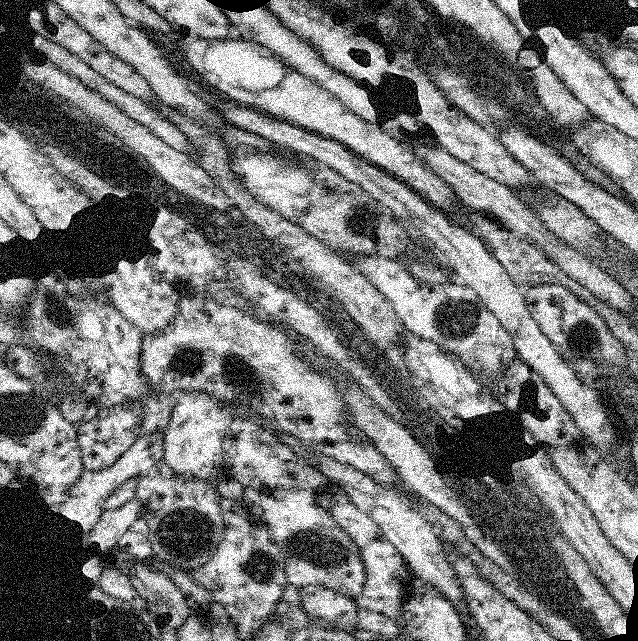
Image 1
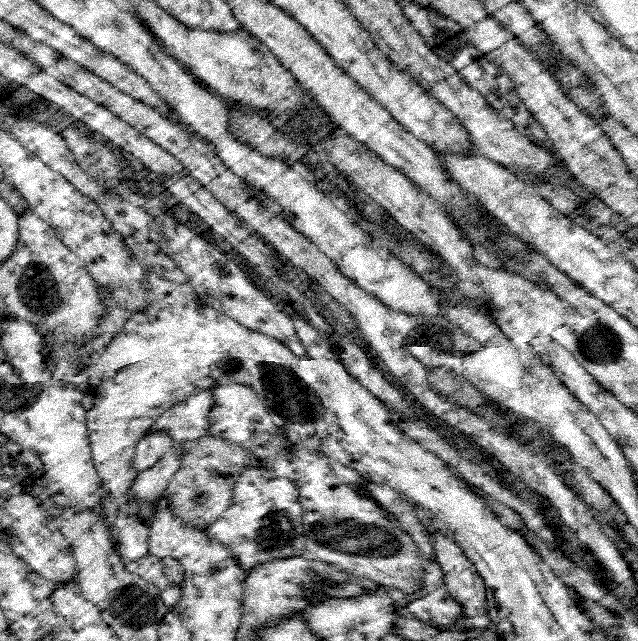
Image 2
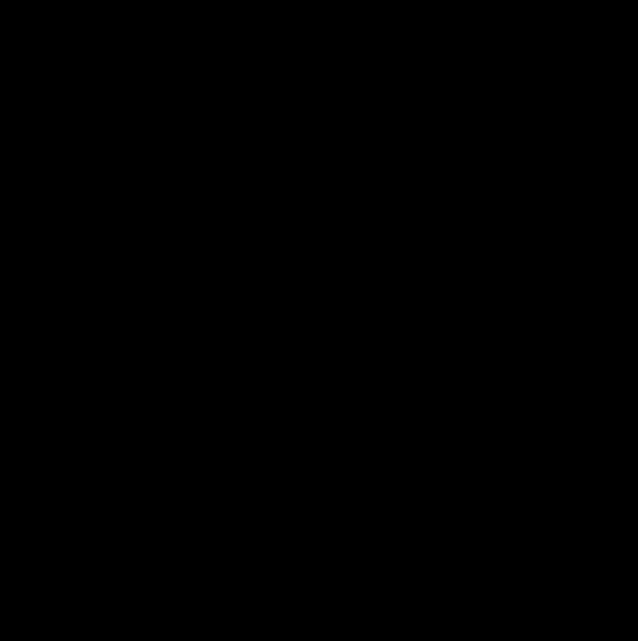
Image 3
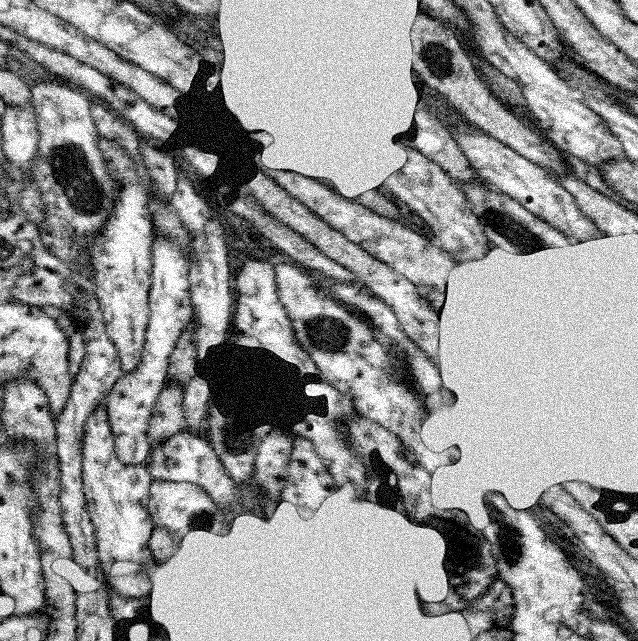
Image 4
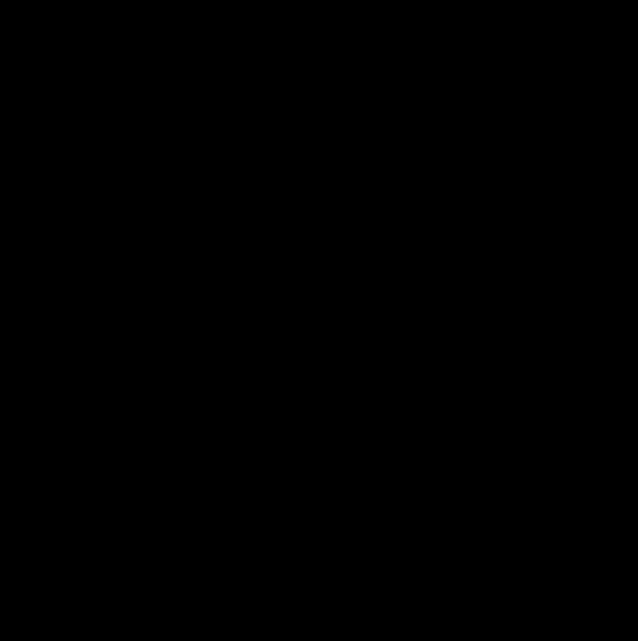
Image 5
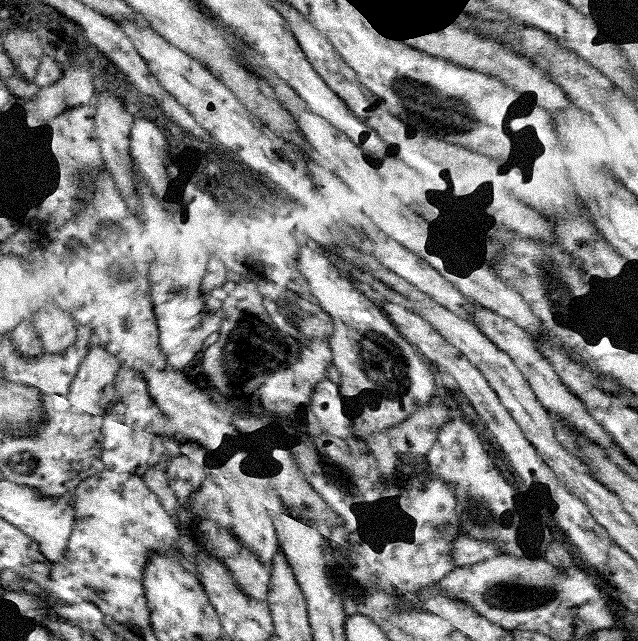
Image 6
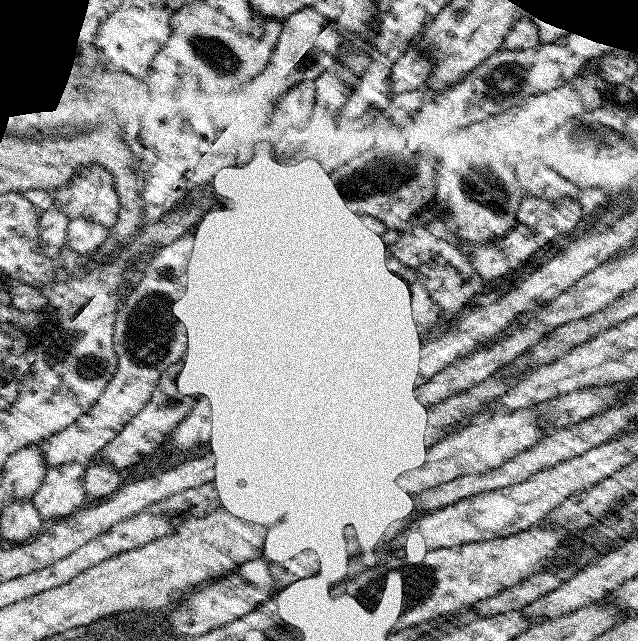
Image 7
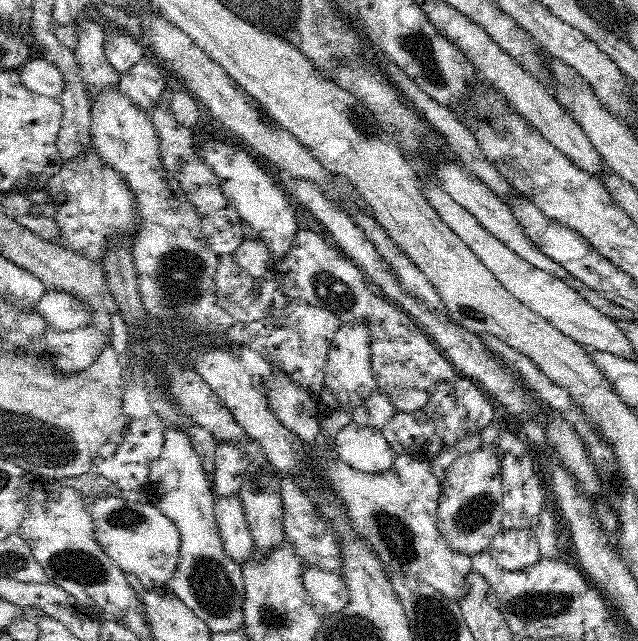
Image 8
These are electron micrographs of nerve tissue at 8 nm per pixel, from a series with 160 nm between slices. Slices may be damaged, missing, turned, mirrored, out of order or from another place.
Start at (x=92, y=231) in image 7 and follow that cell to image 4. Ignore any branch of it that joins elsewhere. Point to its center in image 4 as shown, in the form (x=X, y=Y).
(x=9, y=340)

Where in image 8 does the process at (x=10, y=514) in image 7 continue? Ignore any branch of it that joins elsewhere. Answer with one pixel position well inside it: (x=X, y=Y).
(x=123, y=53)

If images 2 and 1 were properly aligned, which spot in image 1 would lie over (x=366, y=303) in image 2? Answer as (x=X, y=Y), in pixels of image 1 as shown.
(x=395, y=278)

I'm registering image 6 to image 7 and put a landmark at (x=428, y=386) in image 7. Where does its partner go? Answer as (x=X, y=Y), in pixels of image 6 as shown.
(x=441, y=303)

